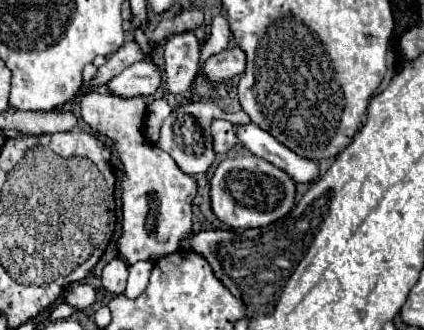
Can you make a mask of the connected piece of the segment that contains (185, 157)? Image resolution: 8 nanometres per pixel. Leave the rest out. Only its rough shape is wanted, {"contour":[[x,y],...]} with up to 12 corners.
{"contour":[[187,103],[165,119],[159,147],[189,175],[213,159],[211,121],[250,122],[217,105]]}

